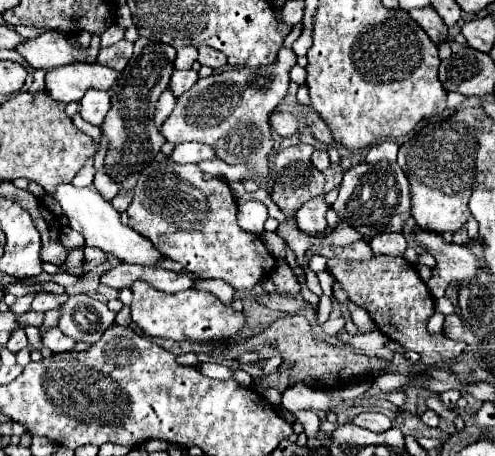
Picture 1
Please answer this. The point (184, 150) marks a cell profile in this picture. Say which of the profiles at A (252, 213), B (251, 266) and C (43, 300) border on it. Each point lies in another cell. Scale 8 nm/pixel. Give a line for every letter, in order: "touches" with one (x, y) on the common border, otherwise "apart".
A: apart
B: touches (180, 163)
C: apart

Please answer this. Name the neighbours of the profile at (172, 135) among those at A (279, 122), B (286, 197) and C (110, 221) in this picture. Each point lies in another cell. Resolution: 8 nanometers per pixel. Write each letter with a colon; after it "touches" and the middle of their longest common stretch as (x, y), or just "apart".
A: touches (268, 118)
B: touches (269, 174)
C: apart

